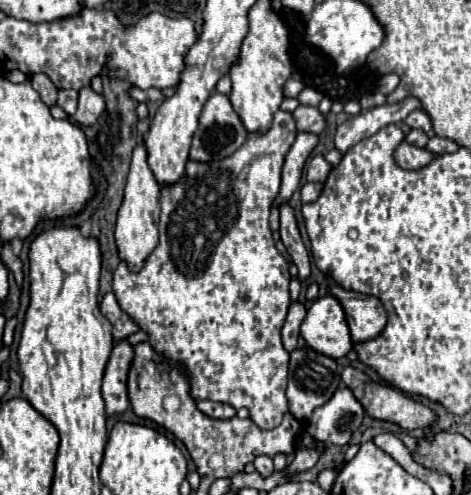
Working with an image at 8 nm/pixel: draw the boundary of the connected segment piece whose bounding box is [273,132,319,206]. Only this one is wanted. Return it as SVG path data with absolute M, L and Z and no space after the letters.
M299 132L287 158L283 164L283 180L281 180L281 192L277 196L277 200L273 202L273 206L279 206L281 202L289 200L291 194L299 188L301 182L301 172L305 166L305 160L309 158L311 150L317 146L319 136L313 132Z

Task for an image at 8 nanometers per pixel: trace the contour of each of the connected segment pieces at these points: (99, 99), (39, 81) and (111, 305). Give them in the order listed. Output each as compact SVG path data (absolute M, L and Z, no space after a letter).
M83 86L79 90L79 106L77 112L73 114L73 120L81 126L91 126L101 112L105 110L105 98L97 94L91 86Z
M35 74L31 78L31 84L33 88L41 94L41 100L47 104L47 106L53 106L55 104L55 98L57 98L57 88L53 86L53 82L49 82L49 78L45 74Z
M107 292L107 294L103 296L103 300L101 300L99 306L101 306L103 316L105 316L111 324L117 324L117 322L119 322L119 318L121 318L121 308L119 308L117 298L115 298L113 292Z

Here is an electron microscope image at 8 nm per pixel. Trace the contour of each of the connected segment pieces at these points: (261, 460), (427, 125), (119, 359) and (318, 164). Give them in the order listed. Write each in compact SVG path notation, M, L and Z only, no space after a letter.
M261 454L261 456L257 456L257 458L253 460L253 464L255 464L257 472L261 472L263 476L269 476L269 474L273 472L273 458L271 458L271 456Z
M421 108L413 110L413 112L409 114L409 118L405 120L405 124L407 124L409 128L421 128L421 130L425 130L425 132L429 132L429 130L433 128L433 126L431 126L431 118L429 118L427 112L421 110Z
M125 340L119 342L109 358L103 378L103 400L107 406L107 416L119 416L129 408L127 398L127 370L133 360L133 346Z
M315 156L307 168L307 182L325 182L329 170L331 170L331 164L323 156Z

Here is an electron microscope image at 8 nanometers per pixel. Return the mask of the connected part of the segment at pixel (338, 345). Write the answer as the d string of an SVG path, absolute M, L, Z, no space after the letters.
M329 294L311 304L301 324L301 336L309 348L329 358L341 358L353 346L345 312Z

